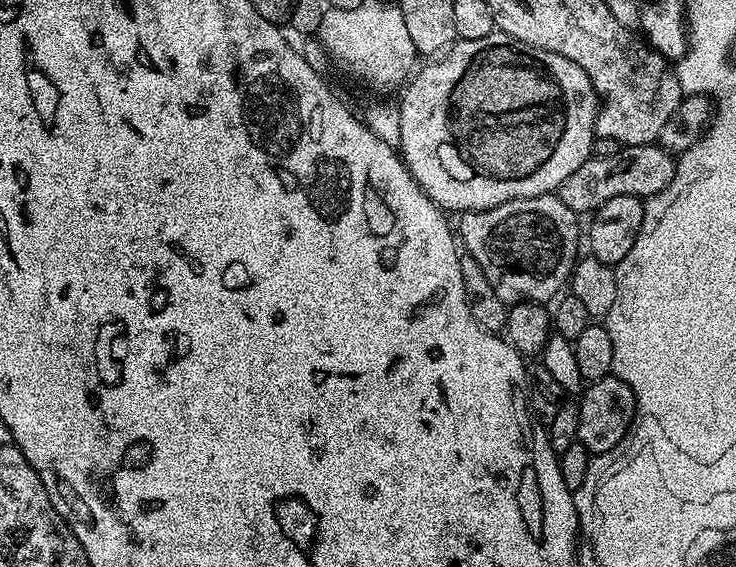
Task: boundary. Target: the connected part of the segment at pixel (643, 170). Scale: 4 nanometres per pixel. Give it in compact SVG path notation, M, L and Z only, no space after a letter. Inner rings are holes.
M659 143L630 144L624 146L616 157L598 158L592 156L566 182L562 182L558 189L558 195L570 210L578 214L591 214L597 208L610 202L610 198L619 196L638 196L647 198L658 194L670 182L676 173L676 160L673 153L660 147Z

